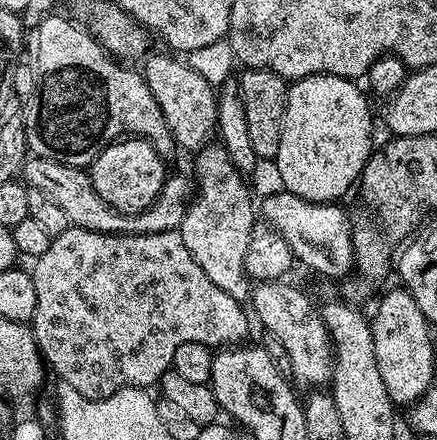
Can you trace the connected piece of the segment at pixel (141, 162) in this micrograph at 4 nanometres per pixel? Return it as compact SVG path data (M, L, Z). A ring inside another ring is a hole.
M121 138L115 144L109 144L98 154L90 166L92 185L98 194L114 210L119 212L141 212L149 208L156 195L162 190L166 179L165 161L147 140L139 138Z

